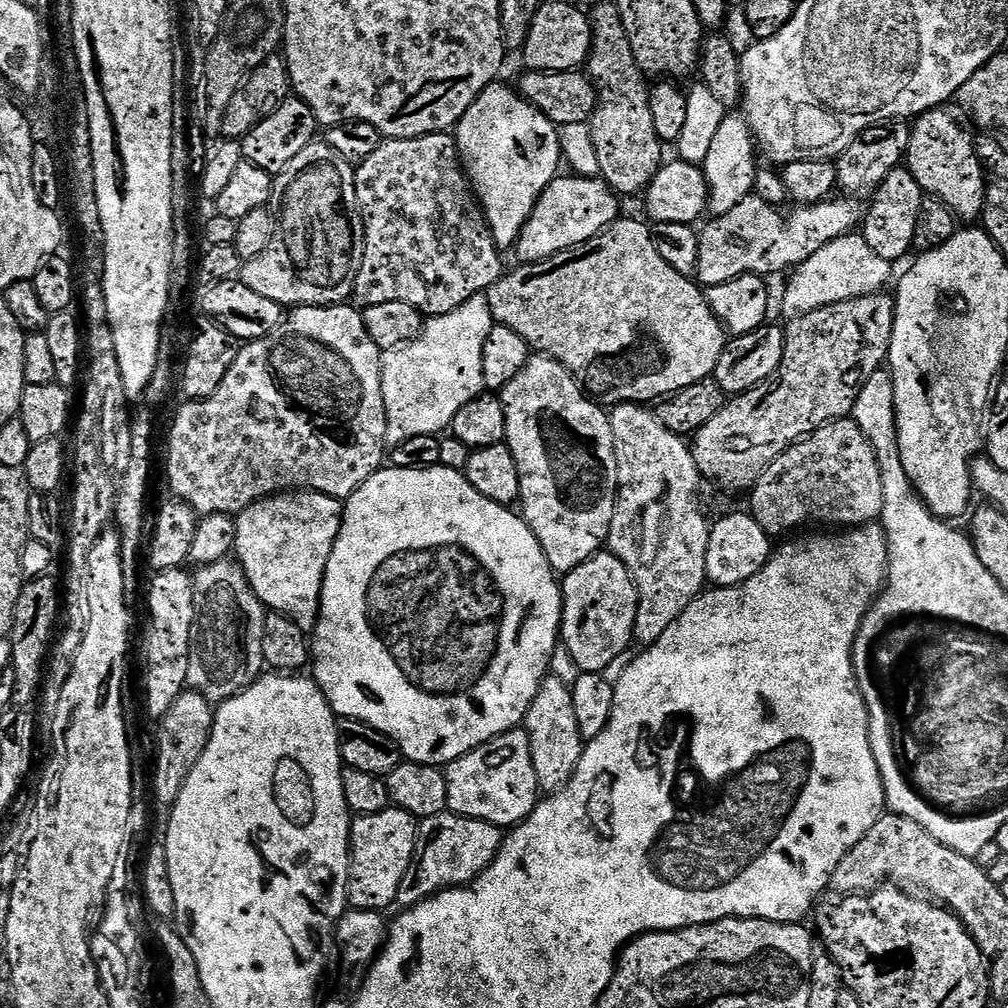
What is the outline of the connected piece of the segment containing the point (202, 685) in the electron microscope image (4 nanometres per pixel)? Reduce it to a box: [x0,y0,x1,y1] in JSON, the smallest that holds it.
[187,558,266,706]

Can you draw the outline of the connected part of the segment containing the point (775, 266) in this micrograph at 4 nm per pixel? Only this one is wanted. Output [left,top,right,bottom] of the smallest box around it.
[695,194,866,288]

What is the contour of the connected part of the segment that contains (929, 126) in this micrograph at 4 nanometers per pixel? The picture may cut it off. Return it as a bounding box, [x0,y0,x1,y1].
[906,110,989,222]

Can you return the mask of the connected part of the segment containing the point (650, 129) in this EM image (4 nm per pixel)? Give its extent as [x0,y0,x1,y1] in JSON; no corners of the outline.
[586,3,666,197]

